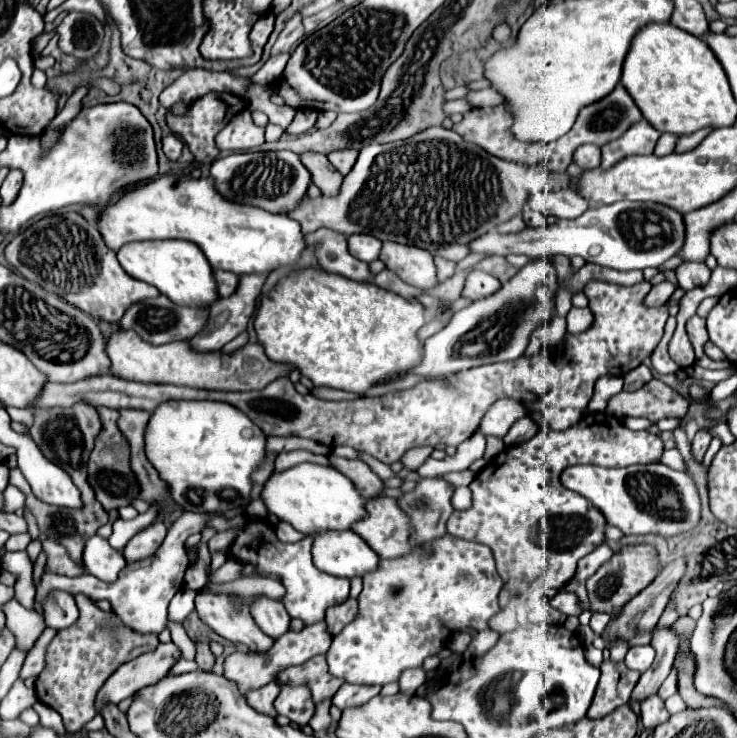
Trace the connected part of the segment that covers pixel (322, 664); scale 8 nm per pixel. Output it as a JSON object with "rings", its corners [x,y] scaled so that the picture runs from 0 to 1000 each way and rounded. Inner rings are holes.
{"rings":[[[433,888],[427,893],[419,893],[411,901],[400,901],[400,904],[389,904],[389,907],[379,909],[376,925],[379,928],[398,928],[398,931],[417,928],[425,942],[425,950],[438,953],[457,939],[457,934],[465,928],[465,920],[449,917],[444,909],[441,888]]]}

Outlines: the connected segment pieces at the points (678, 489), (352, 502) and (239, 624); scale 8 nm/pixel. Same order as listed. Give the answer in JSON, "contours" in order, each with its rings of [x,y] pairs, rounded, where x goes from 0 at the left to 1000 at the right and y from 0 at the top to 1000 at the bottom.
{"contours":[[[[900,627],[853,630],[837,638],[810,630],[769,633],[761,644],[764,657],[815,687],[826,711],[840,714],[848,725],[889,722],[897,728],[916,728],[943,717],[951,706],[951,676],[943,652]]],[[[406,627],[384,641],[368,644],[354,668],[365,695],[373,695],[381,706],[395,709],[414,725],[430,725],[444,720],[474,720],[479,709],[498,701],[495,682],[476,649],[452,633],[430,627]]],[[[267,806],[265,825],[275,844],[281,844],[294,860],[316,871],[330,871],[341,885],[362,885],[370,866],[362,863],[338,828],[313,828],[311,806]]]]}

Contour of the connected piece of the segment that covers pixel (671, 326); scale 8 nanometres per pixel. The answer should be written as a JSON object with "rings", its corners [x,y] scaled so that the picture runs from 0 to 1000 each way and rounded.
{"rings":[[[908,430],[908,432],[905,432],[905,440],[902,440],[902,454],[900,454],[900,459],[894,462],[894,467],[889,470],[886,481],[883,481],[883,489],[886,489],[883,497],[886,497],[894,508],[916,508],[916,505],[921,503],[919,492],[916,492],[916,489],[908,484],[908,478],[905,478],[905,465],[908,465],[913,449],[916,449],[916,430]]]}

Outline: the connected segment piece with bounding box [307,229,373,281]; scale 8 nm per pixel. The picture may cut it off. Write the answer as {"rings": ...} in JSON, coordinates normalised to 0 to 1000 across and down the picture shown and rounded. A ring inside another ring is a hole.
{"rings":[[[433,310],[417,318],[417,332],[430,332],[430,351],[446,370],[465,373],[479,381],[503,381],[506,370],[498,356],[482,351],[471,337],[471,321],[455,313]]]}

